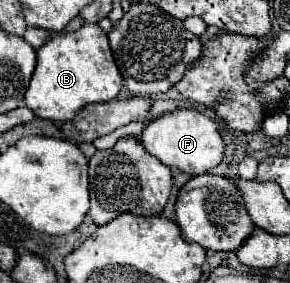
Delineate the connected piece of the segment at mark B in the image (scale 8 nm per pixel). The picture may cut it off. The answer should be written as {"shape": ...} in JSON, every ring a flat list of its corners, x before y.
{"shape":[[84,23,72,33,52,33,36,53,38,63,24,99,36,117,68,121,88,103,106,103,116,99,122,87,122,75,114,63,108,37,96,23]]}

